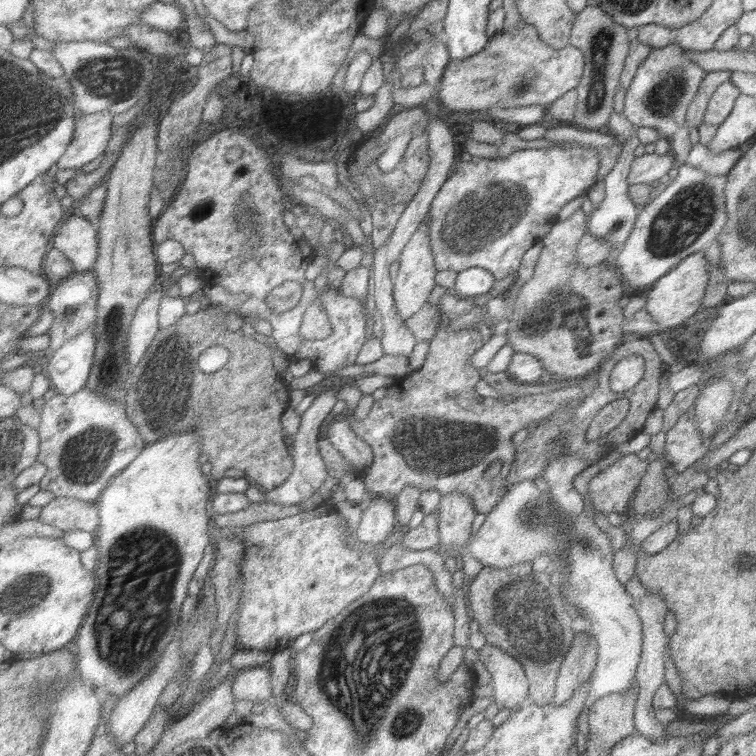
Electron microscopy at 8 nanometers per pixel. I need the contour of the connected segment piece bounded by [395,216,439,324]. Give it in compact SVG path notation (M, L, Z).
M429 216L425 218L423 226L419 228L419 232L411 238L409 246L405 248L403 256L399 258L399 274L395 278L395 304L397 304L397 312L403 318L403 324L407 324L409 318L413 318L415 314L419 314L429 300L431 292L435 290L437 282L437 256L433 254L433 240L431 240L431 232L429 232Z

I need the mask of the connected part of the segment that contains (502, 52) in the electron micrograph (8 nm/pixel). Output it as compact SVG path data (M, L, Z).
M521 20L509 34L497 34L489 46L465 60L451 60L441 78L439 100L443 108L457 114L487 112L489 108L527 108L553 106L583 82L587 58L581 48L567 46L563 50L551 48L535 24Z

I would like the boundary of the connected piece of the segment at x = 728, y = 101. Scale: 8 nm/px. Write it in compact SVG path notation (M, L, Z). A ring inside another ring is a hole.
M723 82L717 86L717 90L711 94L709 104L705 108L705 116L703 116L703 124L707 126L715 126L719 128L721 122L725 122L725 118L729 116L729 112L733 110L733 104L737 100L739 92L731 82Z

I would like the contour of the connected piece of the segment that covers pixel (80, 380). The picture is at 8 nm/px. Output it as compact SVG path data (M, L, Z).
M91 328L53 354L53 360L47 364L47 376L55 386L55 394L73 396L85 390L95 366L95 334L95 328Z

